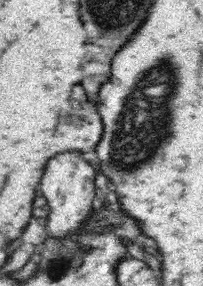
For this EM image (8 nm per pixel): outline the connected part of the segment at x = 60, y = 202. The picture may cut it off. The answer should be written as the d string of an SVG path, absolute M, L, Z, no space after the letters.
M61 152L47 162L38 190L48 201L50 208L44 220L47 237L62 239L80 229L95 202L95 176L95 168L87 160L83 160L81 152Z

